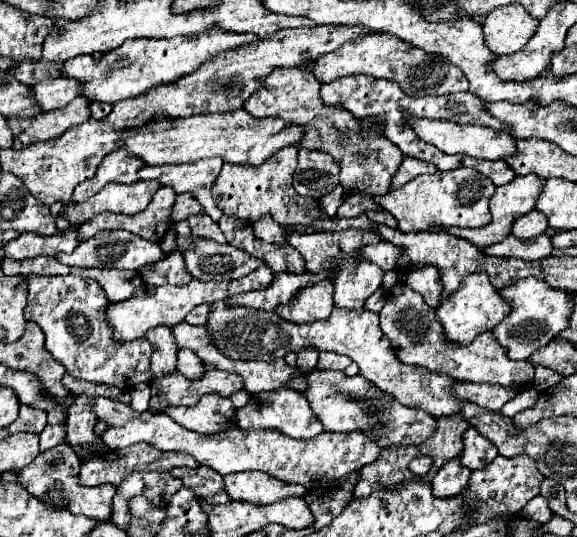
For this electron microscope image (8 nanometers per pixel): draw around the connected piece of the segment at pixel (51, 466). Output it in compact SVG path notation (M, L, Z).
M60 443L52 451L42 451L28 467L24 467L24 471L16 471L16 483L20 483L30 495L34 495L40 501L44 501L46 497L52 501L62 497L64 509L70 511L72 515L86 515L98 521L108 521L112 513L112 497L116 489L112 485L84 487L78 481L78 471L80 471L80 459L66 443Z

